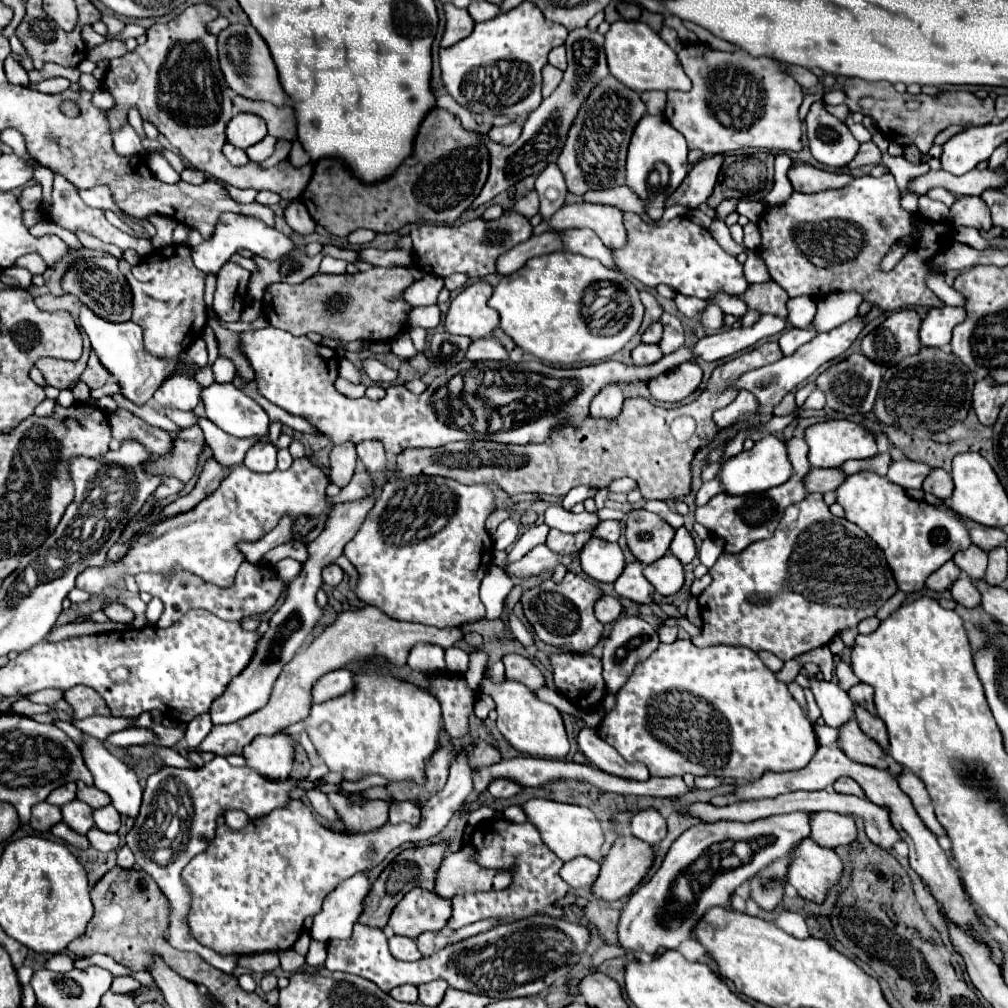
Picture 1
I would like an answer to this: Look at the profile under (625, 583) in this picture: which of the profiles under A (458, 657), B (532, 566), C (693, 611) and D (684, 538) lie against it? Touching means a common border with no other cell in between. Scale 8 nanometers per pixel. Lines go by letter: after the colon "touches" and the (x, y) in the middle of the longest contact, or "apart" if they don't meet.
A: apart
B: apart
C: apart
D: apart

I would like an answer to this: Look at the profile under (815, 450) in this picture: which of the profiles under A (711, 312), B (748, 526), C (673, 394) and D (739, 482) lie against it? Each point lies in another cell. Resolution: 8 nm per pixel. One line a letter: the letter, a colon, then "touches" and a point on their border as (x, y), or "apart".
A: apart
B: touches (807, 452)
C: apart
D: apart

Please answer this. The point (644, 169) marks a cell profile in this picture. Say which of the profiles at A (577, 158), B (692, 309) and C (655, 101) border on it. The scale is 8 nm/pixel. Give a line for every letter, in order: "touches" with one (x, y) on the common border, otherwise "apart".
A: touches (627, 149)
B: apart
C: touches (653, 114)

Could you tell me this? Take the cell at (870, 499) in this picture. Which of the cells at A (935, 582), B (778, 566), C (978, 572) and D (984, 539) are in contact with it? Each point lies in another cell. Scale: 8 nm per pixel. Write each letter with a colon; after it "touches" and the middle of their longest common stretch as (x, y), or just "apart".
A: touches (935, 570)
B: touches (878, 546)
C: touches (960, 551)
D: touches (968, 531)

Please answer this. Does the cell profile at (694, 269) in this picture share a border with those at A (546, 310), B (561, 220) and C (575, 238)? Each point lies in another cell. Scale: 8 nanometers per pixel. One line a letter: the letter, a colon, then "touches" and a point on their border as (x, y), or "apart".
A: touches (622, 273)
B: touches (625, 231)
C: touches (613, 259)

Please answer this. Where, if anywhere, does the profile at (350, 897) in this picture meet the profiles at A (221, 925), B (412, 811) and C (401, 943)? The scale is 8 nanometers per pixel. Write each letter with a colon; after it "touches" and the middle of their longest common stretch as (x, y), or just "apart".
A: touches (334, 888)
B: apart
C: apart

